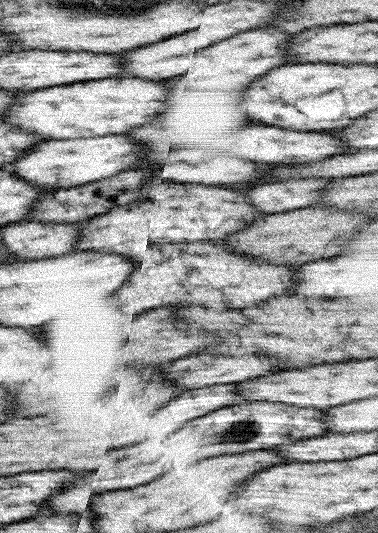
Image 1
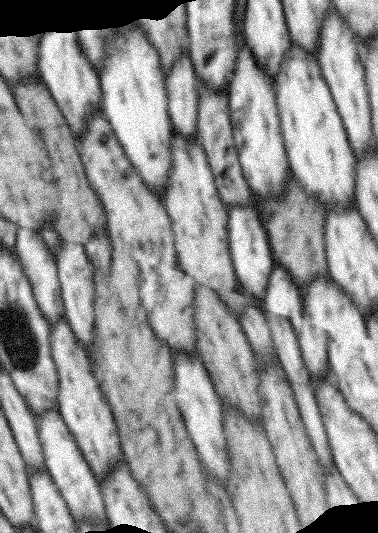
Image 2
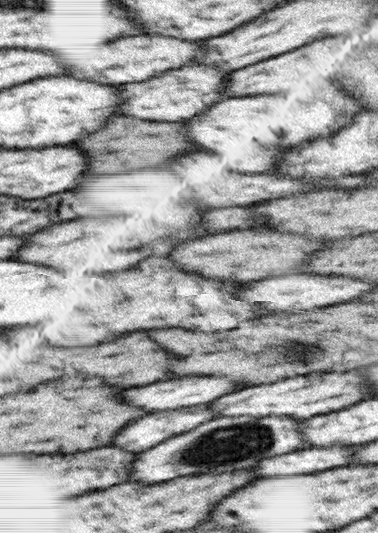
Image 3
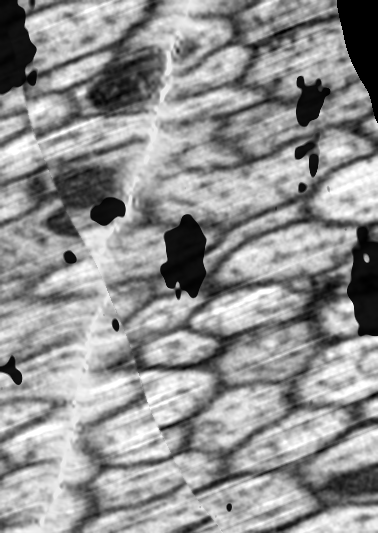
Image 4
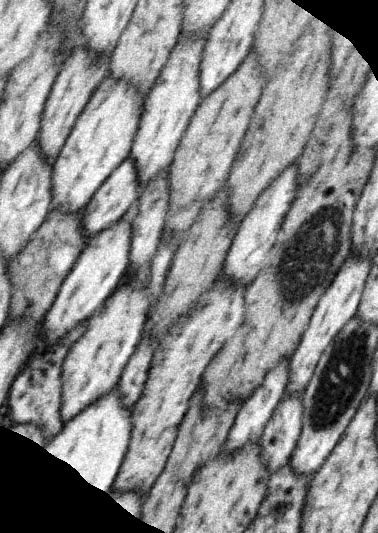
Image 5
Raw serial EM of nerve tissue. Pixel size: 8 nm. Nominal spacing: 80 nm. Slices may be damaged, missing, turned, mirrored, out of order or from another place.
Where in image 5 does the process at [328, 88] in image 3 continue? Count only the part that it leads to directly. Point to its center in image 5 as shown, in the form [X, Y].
[101, 139]

